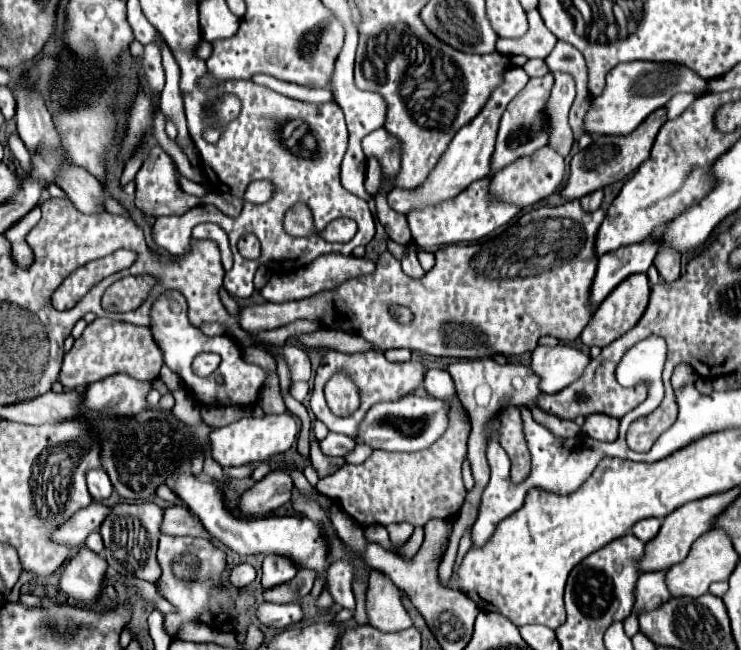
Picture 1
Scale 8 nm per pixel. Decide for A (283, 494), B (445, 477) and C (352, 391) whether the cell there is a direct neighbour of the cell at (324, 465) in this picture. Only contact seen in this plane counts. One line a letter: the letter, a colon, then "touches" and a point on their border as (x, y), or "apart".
A: apart
B: touches (332, 472)
C: apart

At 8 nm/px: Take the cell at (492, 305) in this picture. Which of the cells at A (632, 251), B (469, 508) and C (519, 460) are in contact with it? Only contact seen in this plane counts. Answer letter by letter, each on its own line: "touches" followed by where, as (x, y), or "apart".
A: touches (591, 285)
B: touches (475, 358)
C: apart

